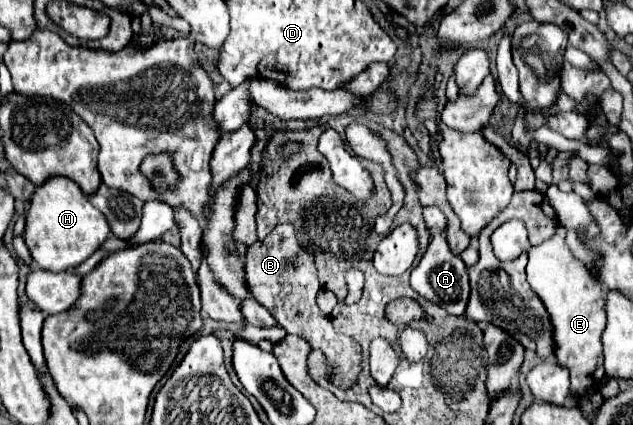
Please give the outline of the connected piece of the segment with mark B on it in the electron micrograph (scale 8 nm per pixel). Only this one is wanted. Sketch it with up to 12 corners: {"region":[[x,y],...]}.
{"region":[[291,224],[249,246],[251,296],[353,386],[361,348],[319,310],[311,252]]}

